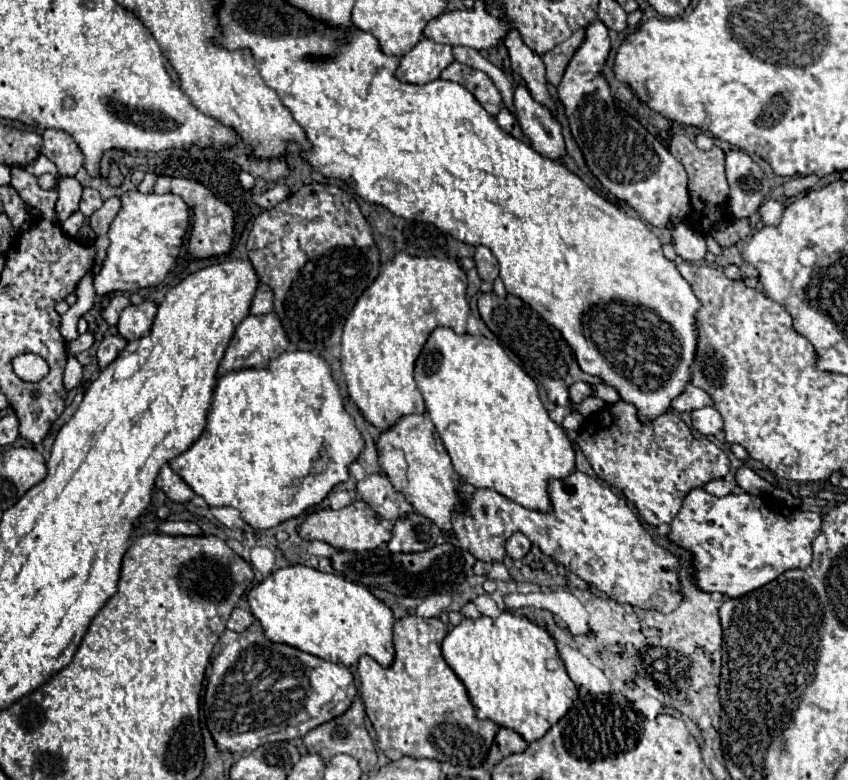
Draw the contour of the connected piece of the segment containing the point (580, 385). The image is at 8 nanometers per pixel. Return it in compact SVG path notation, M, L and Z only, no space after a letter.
M575 382L575 384L569 388L569 394L571 394L571 400L577 404L577 402L585 400L587 396L593 396L593 388L591 388L591 384L587 384L587 382Z

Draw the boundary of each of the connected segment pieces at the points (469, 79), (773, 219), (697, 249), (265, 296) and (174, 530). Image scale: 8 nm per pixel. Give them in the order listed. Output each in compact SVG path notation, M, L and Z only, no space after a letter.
M453 62L453 64L449 64L449 68L445 68L441 72L441 78L453 80L453 82L465 86L491 116L495 116L503 106L501 92L495 88L495 84L491 82L491 78L485 72L479 72L479 70L473 70L471 66Z
M765 200L759 208L759 214L761 214L761 222L765 226L777 226L781 222L781 214L783 214L783 204L781 202L775 202L775 200Z
M681 222L679 226L673 228L671 234L671 244L675 248L675 252L687 260L687 262L699 262L705 258L707 254L707 246L705 246L705 238L695 232L689 222Z
M259 284L253 304L251 304L251 314L259 316L259 314L269 314L269 312L273 312L273 290L267 284Z
M163 521L158 526L158 531L178 536L178 535L186 535L186 536L192 536L192 535L199 535L202 534L201 529L193 522L189 521Z

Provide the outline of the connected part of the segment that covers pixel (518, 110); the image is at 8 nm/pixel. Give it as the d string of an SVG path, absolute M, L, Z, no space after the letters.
M515 88L515 118L531 148L545 158L561 160L565 152L561 124L549 108L535 102L527 88Z

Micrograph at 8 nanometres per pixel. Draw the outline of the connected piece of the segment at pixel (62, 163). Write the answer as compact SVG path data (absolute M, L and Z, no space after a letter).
M45 130L41 154L47 156L59 170L59 176L75 176L83 166L83 154L67 132Z

